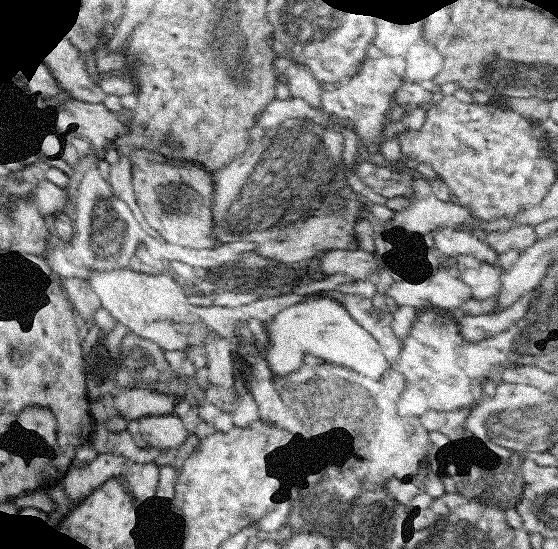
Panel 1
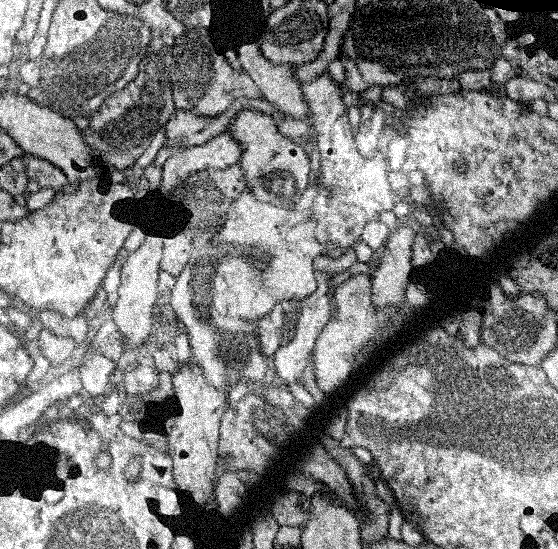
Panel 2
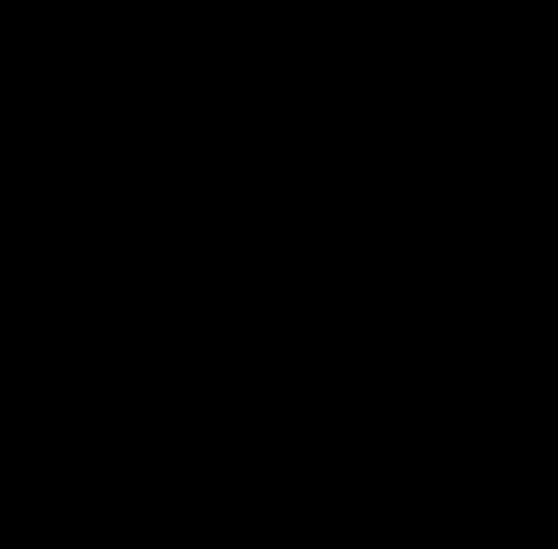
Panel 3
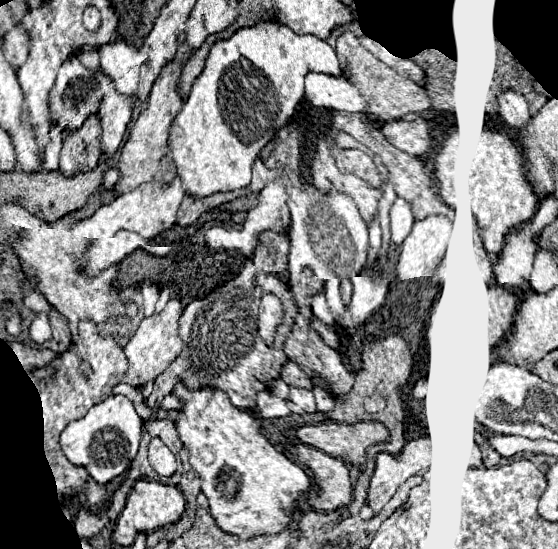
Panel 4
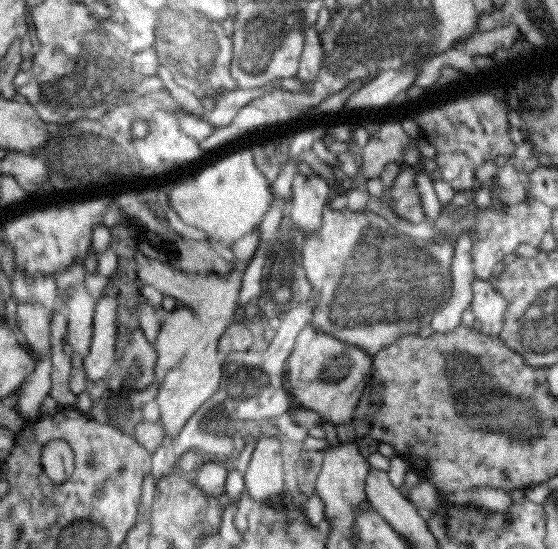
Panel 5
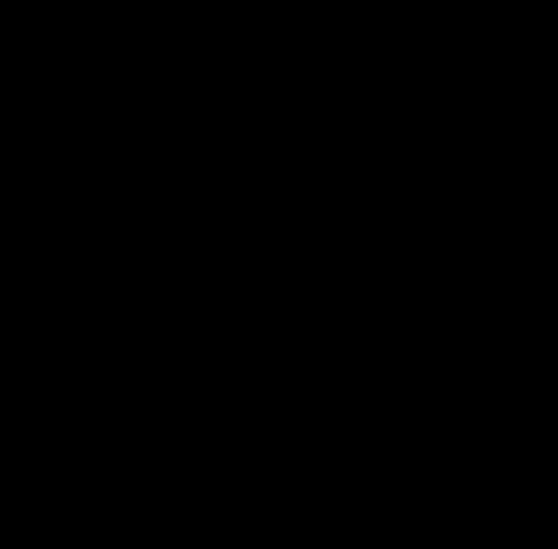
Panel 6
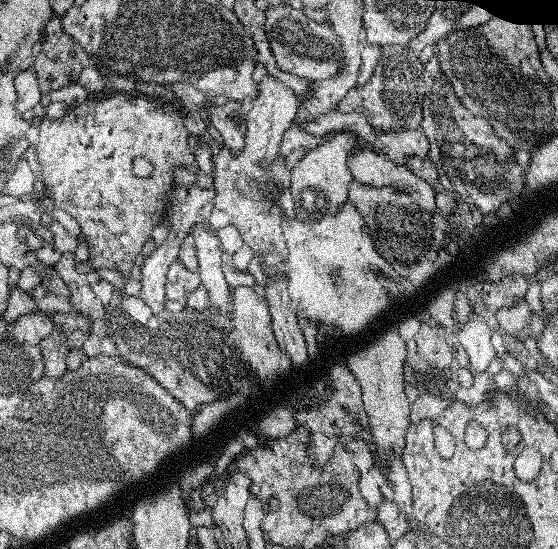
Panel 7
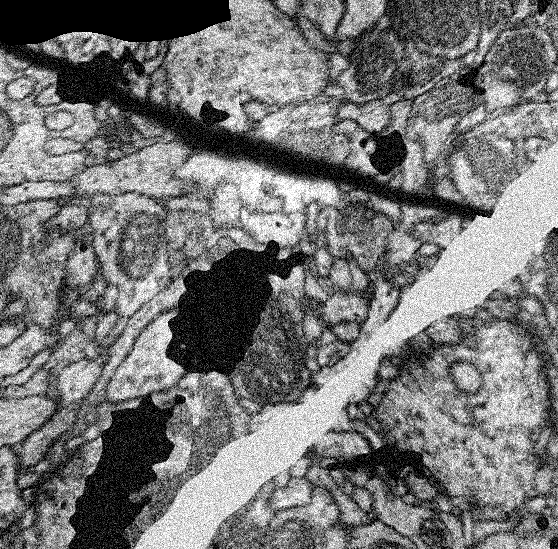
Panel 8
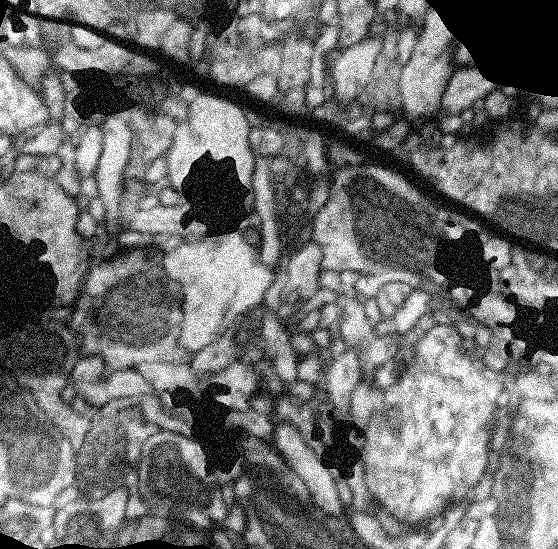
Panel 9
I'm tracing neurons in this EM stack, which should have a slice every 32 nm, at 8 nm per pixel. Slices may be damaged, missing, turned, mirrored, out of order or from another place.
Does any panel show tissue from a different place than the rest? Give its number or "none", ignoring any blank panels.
4

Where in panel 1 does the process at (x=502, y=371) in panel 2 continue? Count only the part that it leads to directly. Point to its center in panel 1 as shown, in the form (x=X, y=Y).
(x=208, y=55)

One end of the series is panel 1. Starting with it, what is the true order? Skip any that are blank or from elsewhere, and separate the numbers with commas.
1, 5, 9, 8, 7, 2

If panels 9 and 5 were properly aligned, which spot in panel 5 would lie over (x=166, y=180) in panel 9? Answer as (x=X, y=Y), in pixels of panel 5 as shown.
(x=164, y=323)

